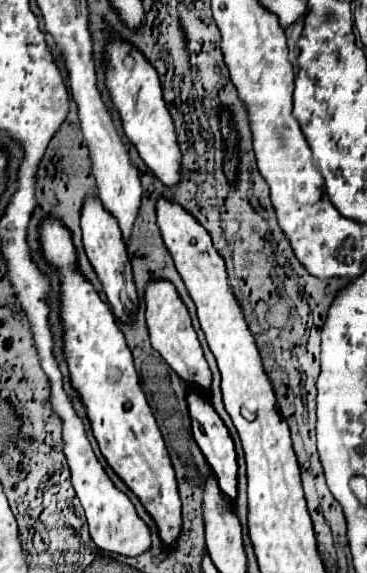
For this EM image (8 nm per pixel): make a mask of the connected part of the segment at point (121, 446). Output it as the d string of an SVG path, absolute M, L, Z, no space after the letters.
M48 217L38 225L38 237L44 259L60 279L64 357L72 387L82 399L100 451L106 457L108 465L120 475L120 479L140 497L142 505L156 521L164 545L174 545L182 527L176 477L162 433L156 425L146 395L140 389L132 353L124 341L122 331L116 325L110 307L100 299L94 285L82 275L78 267L76 247L72 245L72 235L68 233L68 229L64 229L60 221L50 221Z

